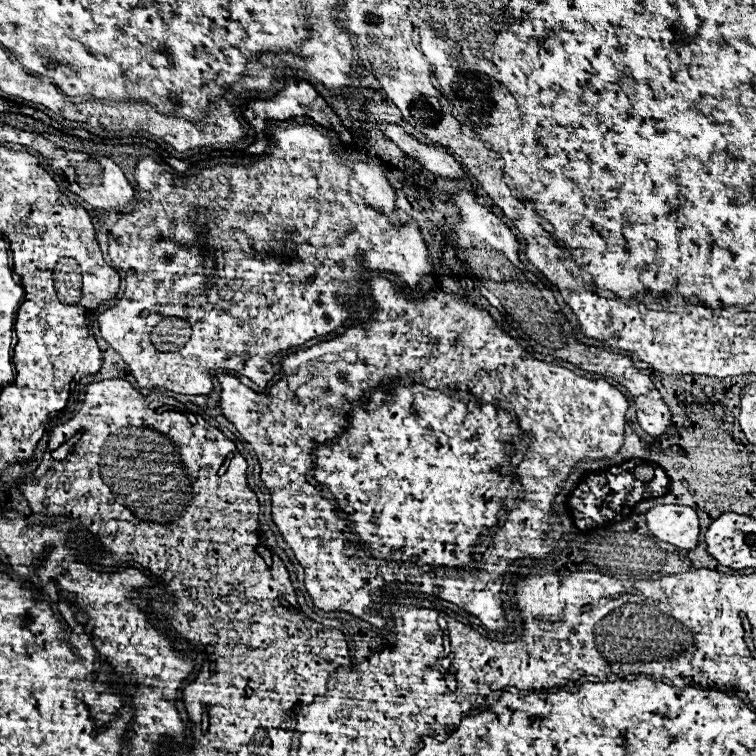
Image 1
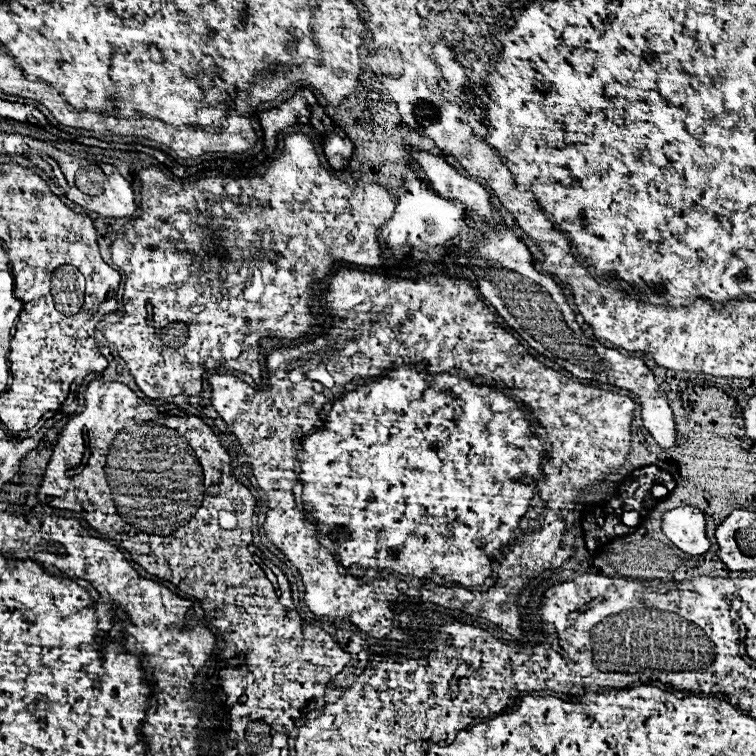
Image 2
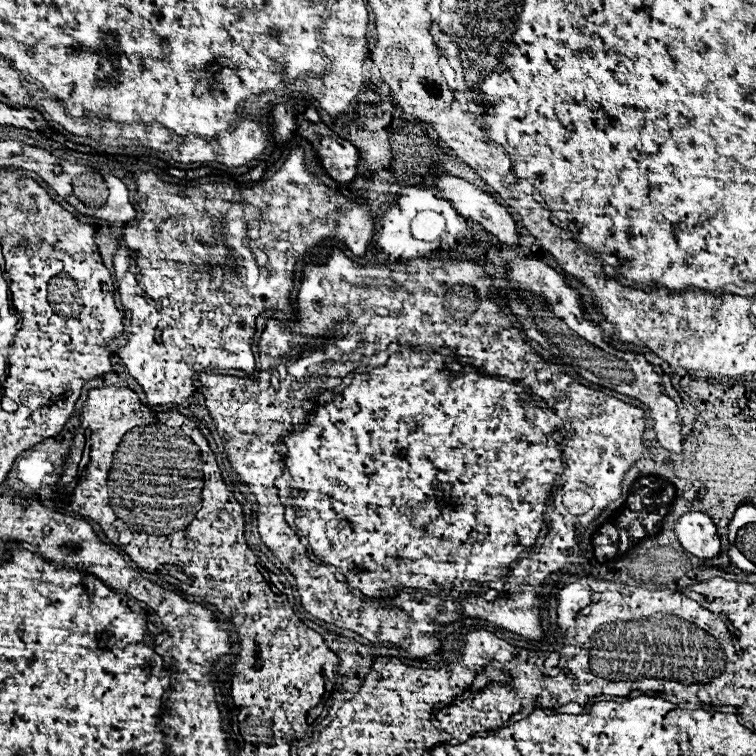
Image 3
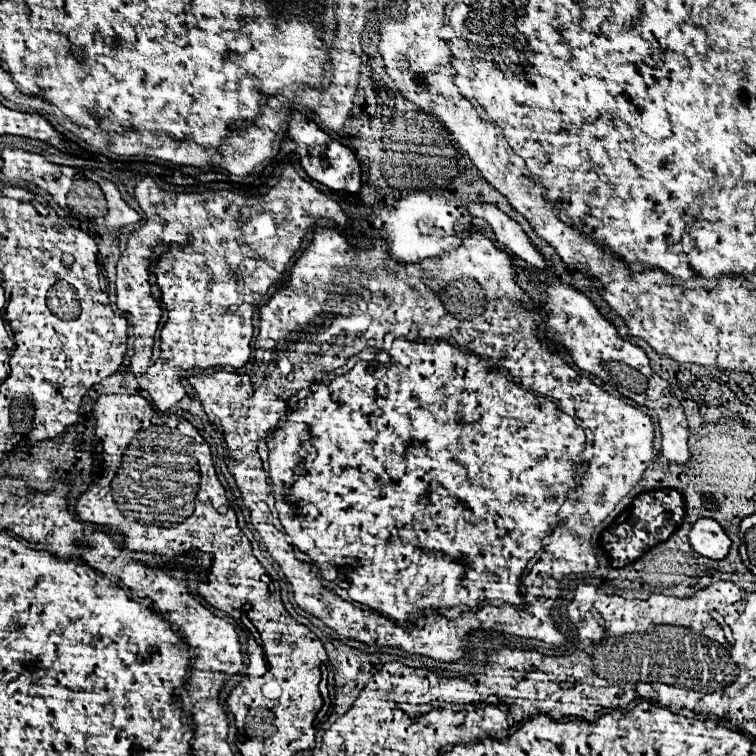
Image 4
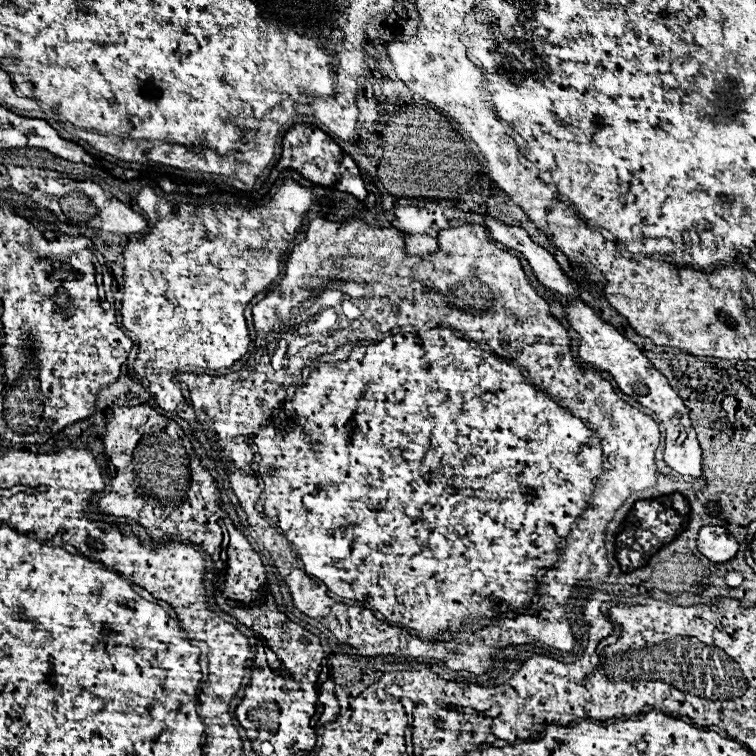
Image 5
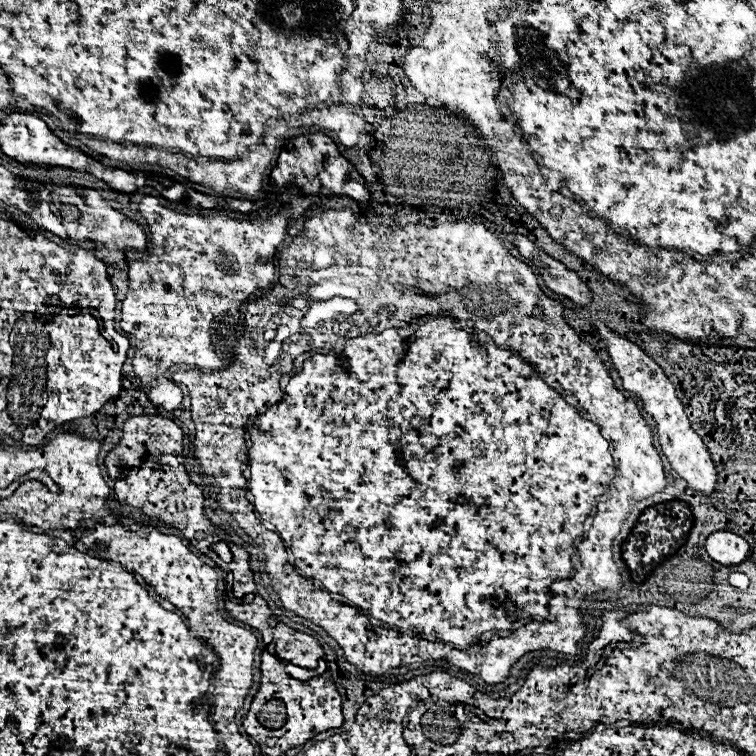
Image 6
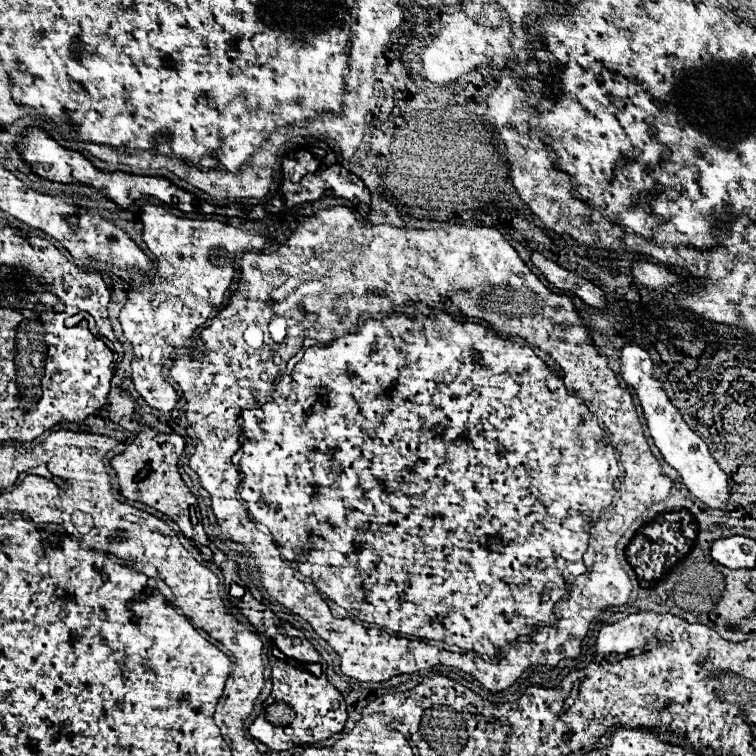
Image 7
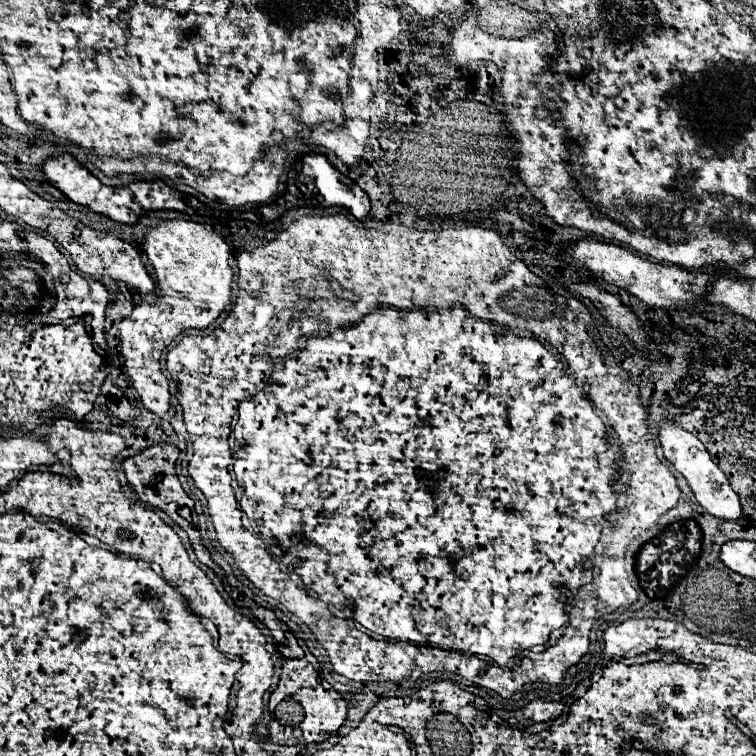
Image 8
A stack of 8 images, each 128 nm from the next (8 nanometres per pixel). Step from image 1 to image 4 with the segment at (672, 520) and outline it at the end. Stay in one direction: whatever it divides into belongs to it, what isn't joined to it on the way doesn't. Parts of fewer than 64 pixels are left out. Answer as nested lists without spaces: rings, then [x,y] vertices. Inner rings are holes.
[[[700,518],[692,526],[688,540],[698,554],[712,558],[712,560],[726,558],[732,546],[732,540],[726,536],[724,528],[712,518]]]

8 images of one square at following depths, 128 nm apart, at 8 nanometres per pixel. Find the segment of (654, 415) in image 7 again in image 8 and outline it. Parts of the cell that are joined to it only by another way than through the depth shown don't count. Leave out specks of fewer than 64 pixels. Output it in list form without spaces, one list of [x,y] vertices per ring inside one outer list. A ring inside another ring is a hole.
[[[666,422],[662,424],[660,432],[660,446],[664,450],[664,458],[686,478],[688,486],[692,488],[698,504],[712,516],[720,518],[720,520],[732,520],[738,522],[742,518],[742,508],[740,508],[740,498],[738,494],[730,488],[728,478],[722,474],[722,470],[712,462],[710,454],[706,452],[704,444],[690,432],[682,430],[680,426],[676,426],[674,422]]]

